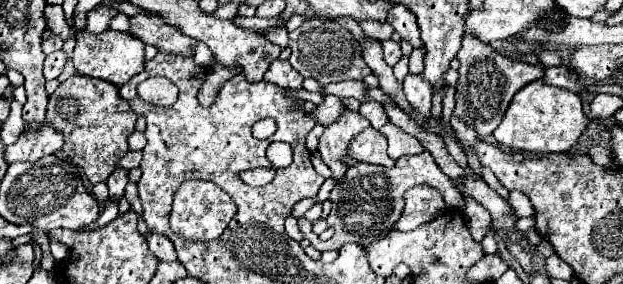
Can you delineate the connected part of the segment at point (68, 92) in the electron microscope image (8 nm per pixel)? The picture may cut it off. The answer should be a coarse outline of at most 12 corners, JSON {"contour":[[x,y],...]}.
{"contour":[[72,75],[46,121],[56,157],[106,181],[136,117],[116,85]]}

